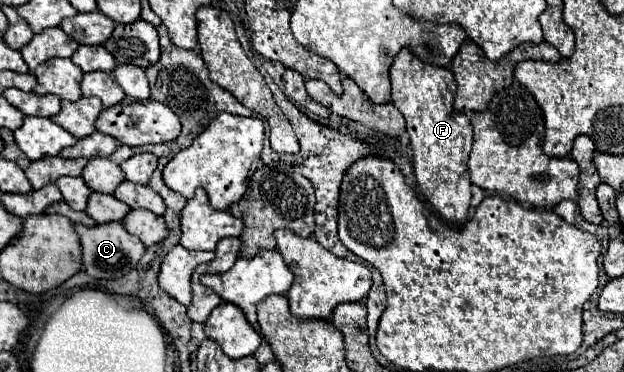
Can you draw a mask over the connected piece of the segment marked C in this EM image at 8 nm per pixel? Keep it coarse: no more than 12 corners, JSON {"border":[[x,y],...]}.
{"border":[[118,221],[76,223],[84,271],[116,279],[146,251]]}

